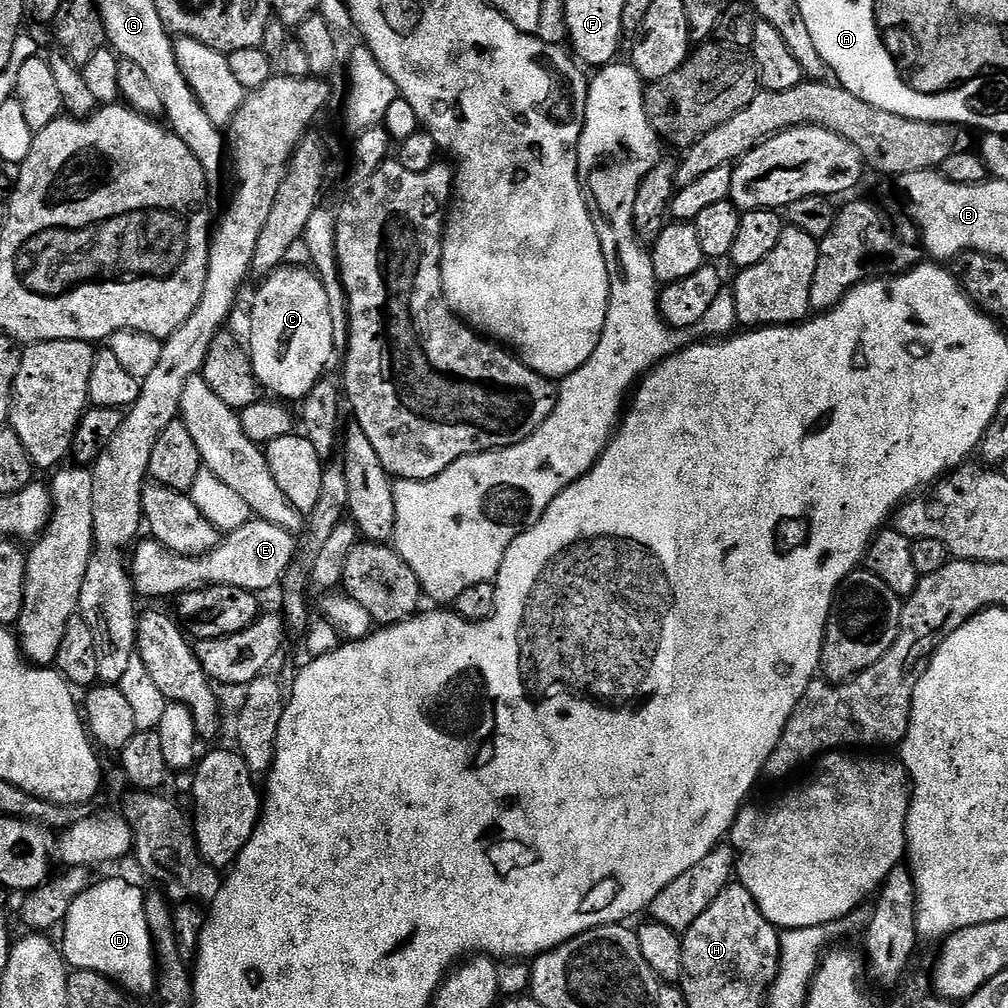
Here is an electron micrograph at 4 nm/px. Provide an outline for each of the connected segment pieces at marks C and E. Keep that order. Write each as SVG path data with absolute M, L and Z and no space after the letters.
M282 266L267 277L256 292L250 310L249 356L257 383L271 395L286 402L303 401L321 380L328 364L336 354L334 330L326 290L315 271Z
M259 518L247 520L238 526L238 530L227 533L217 548L202 556L183 556L156 540L144 539L135 545L136 553L133 556L131 553L130 575L141 597L153 596L156 600L163 596L176 598L182 592L223 584L264 594L267 588L275 589L280 584L284 571L295 558L298 543L293 533Z

